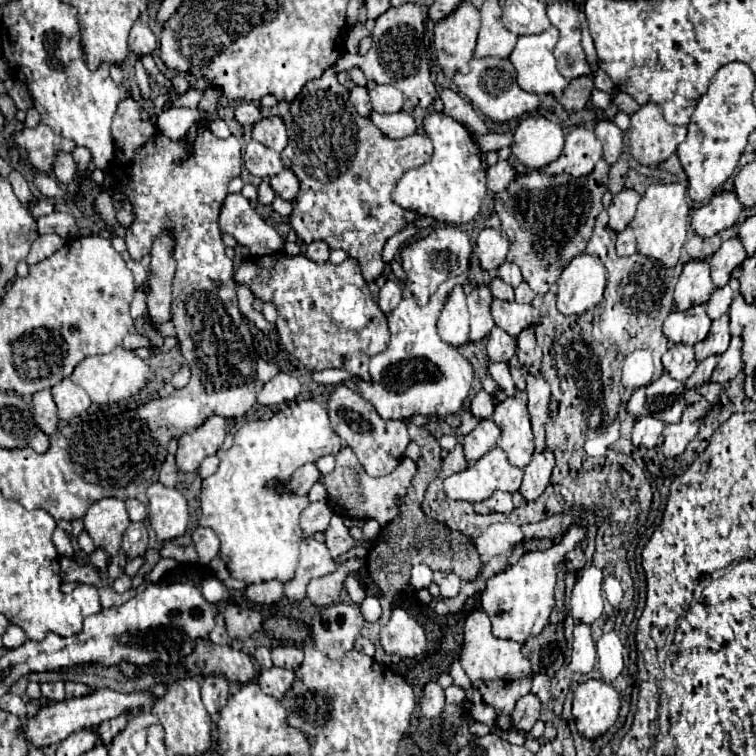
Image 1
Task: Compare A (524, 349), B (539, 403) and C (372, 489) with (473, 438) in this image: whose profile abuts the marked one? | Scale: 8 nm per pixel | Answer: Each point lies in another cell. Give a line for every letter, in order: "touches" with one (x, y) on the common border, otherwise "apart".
A: apart
B: apart
C: apart

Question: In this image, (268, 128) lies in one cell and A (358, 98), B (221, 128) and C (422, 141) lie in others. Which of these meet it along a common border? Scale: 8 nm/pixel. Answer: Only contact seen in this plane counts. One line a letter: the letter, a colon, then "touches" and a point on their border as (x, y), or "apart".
A: apart
B: apart
C: touches (286, 133)

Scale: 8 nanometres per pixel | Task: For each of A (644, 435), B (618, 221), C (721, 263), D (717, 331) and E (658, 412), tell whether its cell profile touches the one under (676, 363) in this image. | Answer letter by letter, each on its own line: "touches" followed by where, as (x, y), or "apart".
A: apart
B: apart
C: apart
D: touches (694, 355)
E: touches (674, 378)

